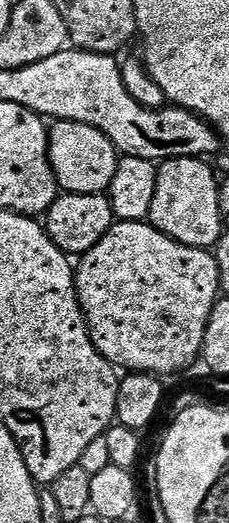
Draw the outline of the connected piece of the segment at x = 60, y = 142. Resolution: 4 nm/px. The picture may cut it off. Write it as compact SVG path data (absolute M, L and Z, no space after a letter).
M53 121L49 131L49 158L58 186L67 193L105 193L115 179L119 154L103 131L74 121Z

